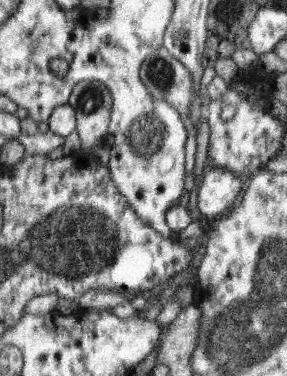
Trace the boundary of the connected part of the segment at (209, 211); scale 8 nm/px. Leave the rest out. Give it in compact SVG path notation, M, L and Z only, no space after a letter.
M210 166L203 174L203 180L198 191L198 211L212 222L212 215L227 215L228 207L236 203L242 181L238 177L228 175L228 170Z

